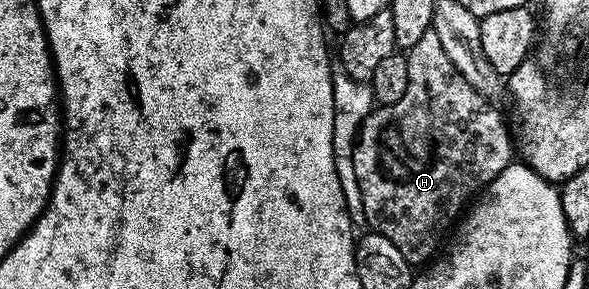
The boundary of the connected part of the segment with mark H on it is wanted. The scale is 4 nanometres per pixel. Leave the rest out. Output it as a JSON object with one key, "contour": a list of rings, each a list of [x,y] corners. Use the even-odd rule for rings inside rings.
{"contour":[[[433,31],[423,35],[417,43],[412,43],[412,47],[406,53],[406,62],[408,63],[408,91],[404,91],[404,99],[400,99],[400,103],[395,105],[375,108],[374,112],[366,117],[362,130],[358,132],[358,140],[354,147],[354,162],[356,163],[356,183],[360,183],[360,196],[364,199],[366,225],[373,232],[384,235],[384,239],[396,243],[396,247],[400,247],[400,255],[404,255],[404,259],[411,267],[422,267],[439,252],[437,249],[438,244],[442,241],[442,236],[449,231],[450,224],[452,224],[452,229],[455,222],[463,216],[464,210],[471,204],[470,196],[477,189],[478,192],[485,190],[486,186],[492,183],[492,179],[496,179],[496,175],[500,175],[500,171],[504,171],[512,164],[512,157],[510,157],[512,133],[511,130],[510,133],[506,130],[506,121],[502,118],[501,111],[494,106],[497,104],[492,103],[491,98],[480,95],[480,91],[476,91],[476,87],[472,87],[472,83],[468,83],[468,79],[464,79],[464,75],[460,75],[460,71],[456,71],[456,67],[452,67],[452,59],[448,59],[444,46],[440,44],[439,37]]]}

